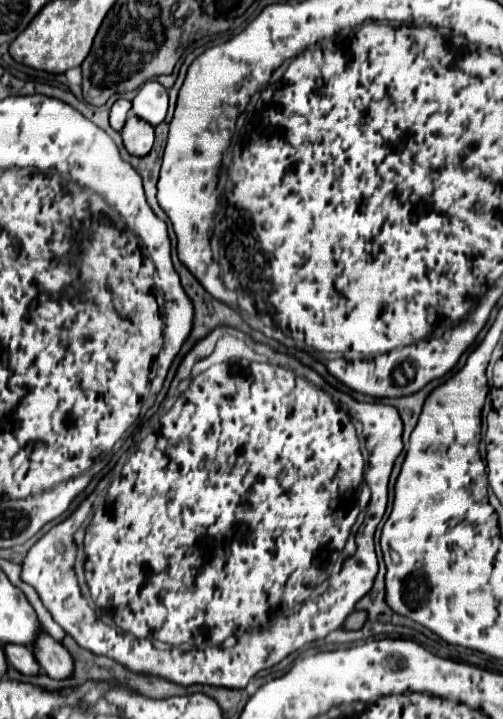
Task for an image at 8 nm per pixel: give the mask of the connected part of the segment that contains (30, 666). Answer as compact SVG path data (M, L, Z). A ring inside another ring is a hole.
M6 644L4 646L4 654L8 658L8 664L12 664L22 674L38 674L40 672L40 666L38 666L38 662L32 656L32 650L28 646Z

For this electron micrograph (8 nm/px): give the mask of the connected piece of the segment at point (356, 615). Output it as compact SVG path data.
M362 610L362 612L352 612L346 622L344 622L344 628L346 630L360 630L364 626L364 622L368 620L368 614Z

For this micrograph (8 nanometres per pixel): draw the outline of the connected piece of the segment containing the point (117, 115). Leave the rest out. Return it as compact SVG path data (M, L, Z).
M120 98L120 100L114 102L114 106L112 106L112 110L110 110L110 126L112 126L114 130L122 130L124 122L126 122L126 118L128 118L130 108L132 108L132 104L130 104L128 100L124 100L124 98Z

